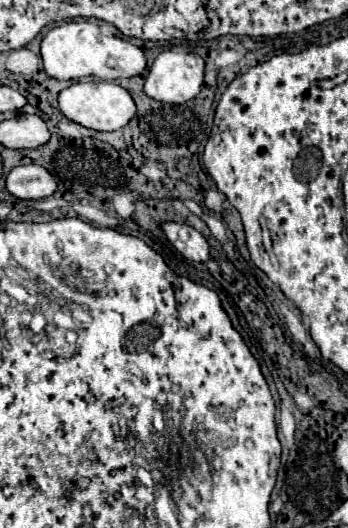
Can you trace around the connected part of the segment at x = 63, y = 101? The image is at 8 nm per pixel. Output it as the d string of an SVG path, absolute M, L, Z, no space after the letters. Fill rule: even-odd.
M74 82L58 94L58 106L68 120L84 128L106 132L124 128L136 114L136 104L130 98L130 94L114 82Z

